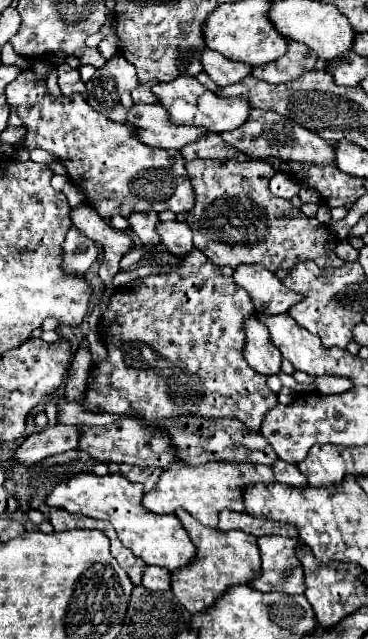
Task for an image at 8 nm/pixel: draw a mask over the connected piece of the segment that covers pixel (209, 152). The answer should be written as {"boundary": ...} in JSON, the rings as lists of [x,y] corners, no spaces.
{"boundary":[[[208,133],[208,137],[200,137],[200,141],[194,141],[192,145],[184,147],[184,151],[180,151],[182,157],[186,157],[186,161],[192,159],[242,159],[248,161],[248,157],[244,157],[244,153],[236,153],[236,149],[232,149],[228,143],[222,141],[222,137],[218,133]]]}

